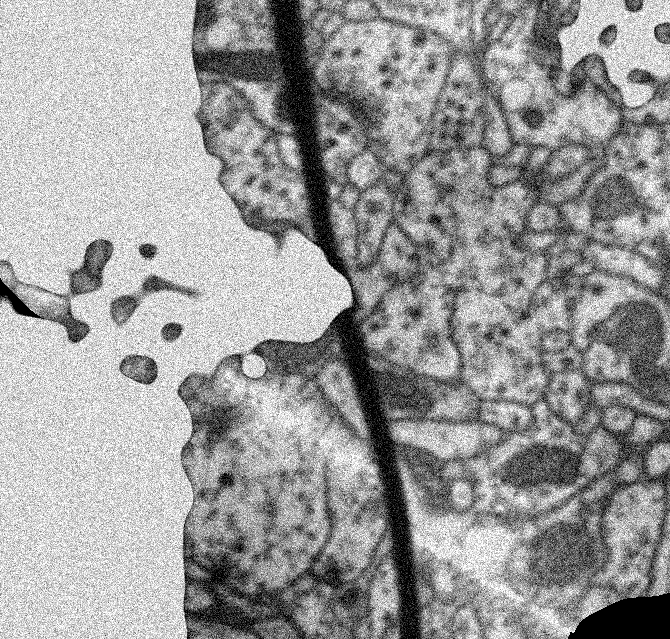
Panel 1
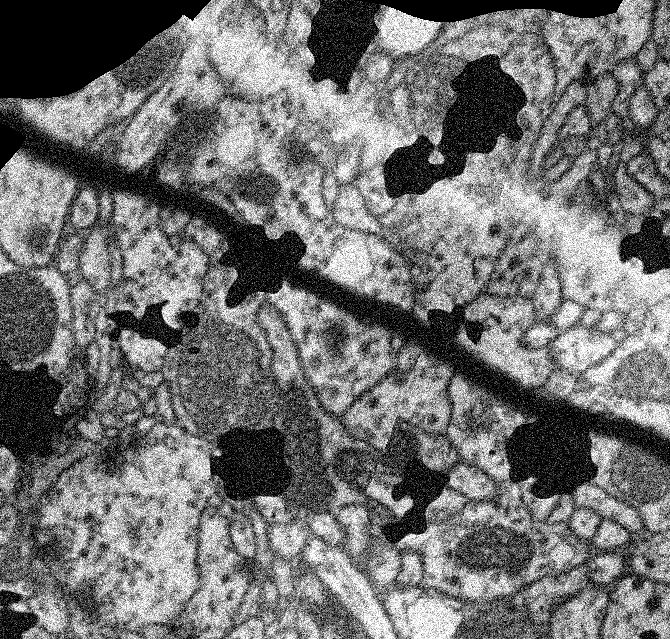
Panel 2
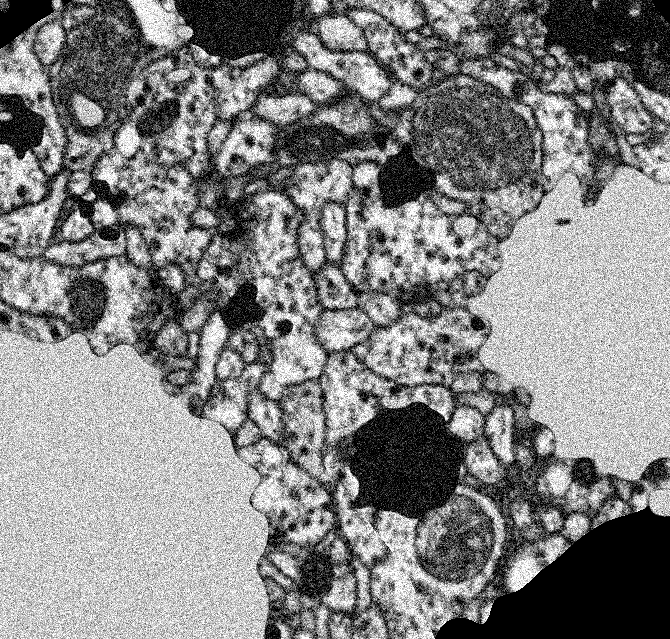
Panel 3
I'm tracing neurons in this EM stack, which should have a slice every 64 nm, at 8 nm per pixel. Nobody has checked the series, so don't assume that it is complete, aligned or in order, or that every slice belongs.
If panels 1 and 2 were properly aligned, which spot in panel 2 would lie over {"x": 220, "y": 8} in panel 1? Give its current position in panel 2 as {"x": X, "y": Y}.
{"x": 240, "y": 117}

